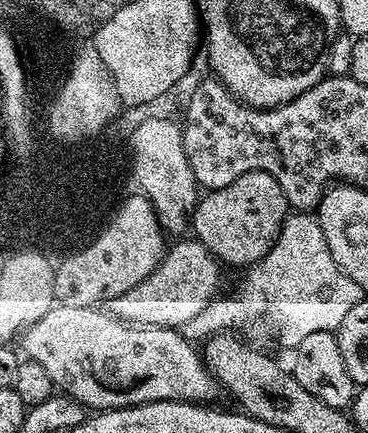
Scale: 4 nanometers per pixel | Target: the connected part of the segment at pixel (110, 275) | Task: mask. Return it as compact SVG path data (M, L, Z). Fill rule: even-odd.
M133 192L114 210L110 223L99 229L79 249L54 266L54 300L64 306L109 304L113 298L136 288L162 262L168 238L145 194Z

